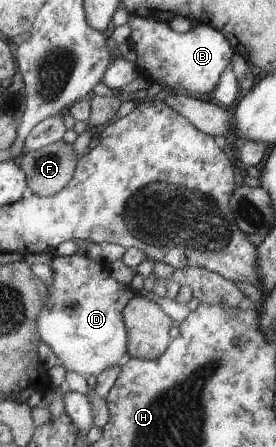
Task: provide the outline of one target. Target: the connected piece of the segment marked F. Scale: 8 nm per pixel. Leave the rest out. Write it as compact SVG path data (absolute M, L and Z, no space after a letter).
M61 140L25 152L18 162L27 174L28 187L32 193L49 197L57 195L70 184L79 160L75 147Z

